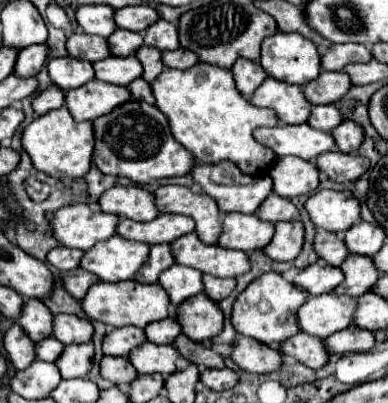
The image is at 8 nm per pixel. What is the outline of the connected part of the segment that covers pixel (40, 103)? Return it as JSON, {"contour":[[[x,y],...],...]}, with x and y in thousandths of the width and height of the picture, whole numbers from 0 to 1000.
{"contour":[[[129,211],[113,226],[103,226],[82,251],[82,270],[93,285],[113,285],[113,280],[149,270],[160,261],[165,261],[165,231],[144,211]]]}

